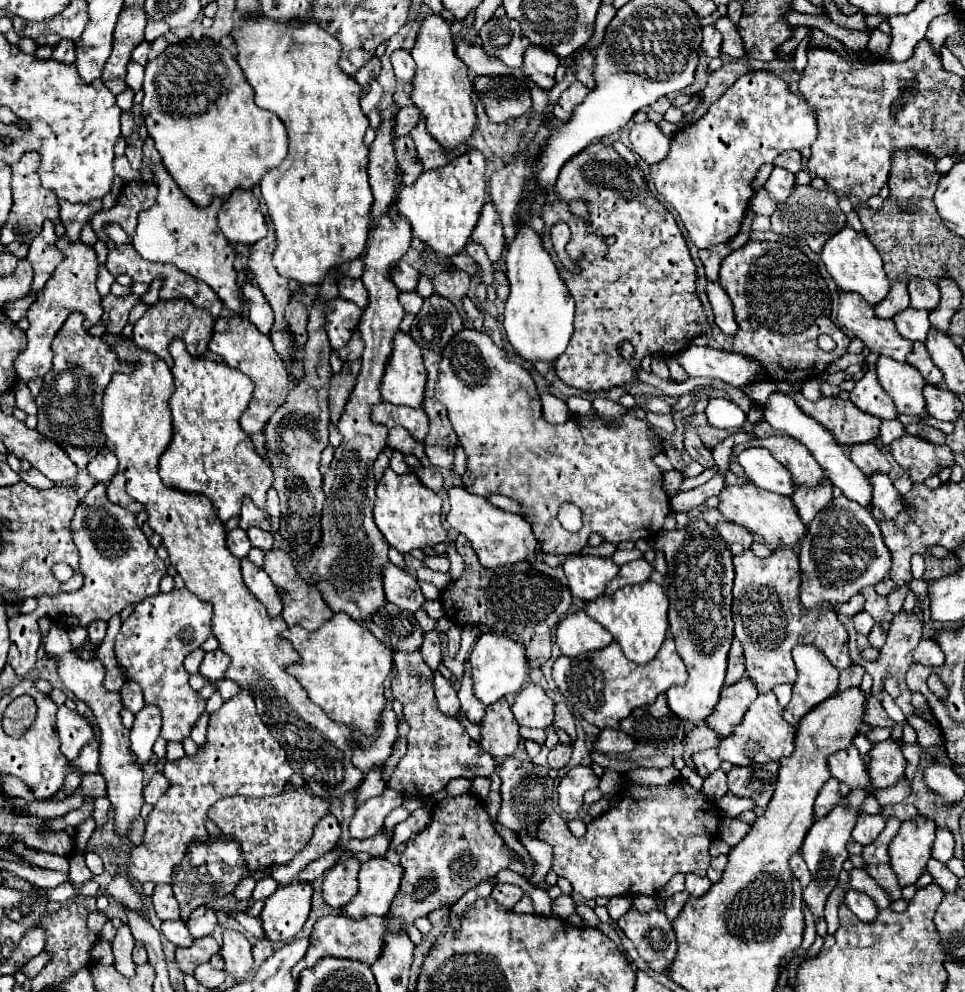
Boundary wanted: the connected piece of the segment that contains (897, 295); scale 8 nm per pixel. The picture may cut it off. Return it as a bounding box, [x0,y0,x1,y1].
[874,280,910,318]

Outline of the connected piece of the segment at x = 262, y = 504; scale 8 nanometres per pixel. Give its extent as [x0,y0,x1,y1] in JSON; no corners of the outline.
[160,338,274,522]

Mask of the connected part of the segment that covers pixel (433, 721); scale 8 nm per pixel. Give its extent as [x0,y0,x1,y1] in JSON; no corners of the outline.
[388,652,498,798]

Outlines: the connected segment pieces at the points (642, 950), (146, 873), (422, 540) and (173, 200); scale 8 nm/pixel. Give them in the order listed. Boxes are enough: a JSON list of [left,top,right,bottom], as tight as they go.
[[618,908,676,974],[130,688,292,884],[374,468,448,554],[132,166,242,312]]

